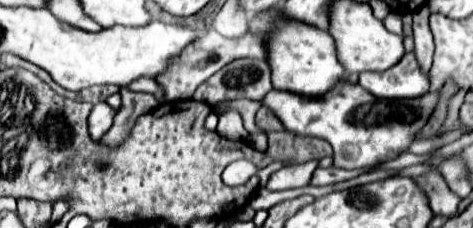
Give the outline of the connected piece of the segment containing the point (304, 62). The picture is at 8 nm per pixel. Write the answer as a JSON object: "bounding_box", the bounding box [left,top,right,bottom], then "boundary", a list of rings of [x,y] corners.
{"bounding_box":[268,25,348,97],"boundary":[[[286,25],[286,29],[282,29],[282,33],[278,33],[278,37],[274,37],[274,49],[270,49],[268,63],[272,67],[274,89],[298,93],[304,97],[322,97],[328,91],[332,91],[340,81],[348,79],[348,71],[344,69],[344,65],[338,59],[336,45],[334,45],[334,39],[330,37],[330,33],[322,33],[322,29],[314,29],[312,25]]]}

